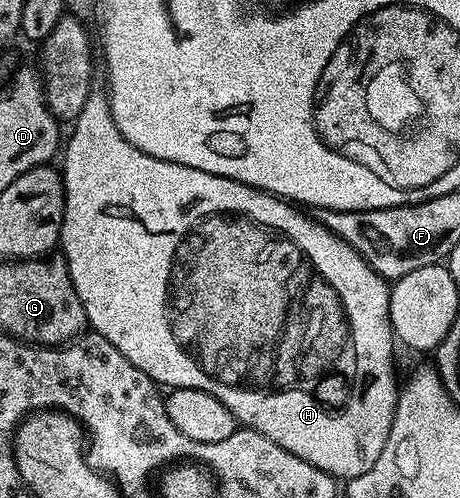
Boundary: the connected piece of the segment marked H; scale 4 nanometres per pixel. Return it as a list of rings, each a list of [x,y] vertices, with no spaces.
[[[94,88],[88,93],[86,104],[72,128],[72,135],[69,138],[67,135],[62,150],[64,219],[60,225],[58,246],[68,265],[74,292],[78,292],[87,325],[110,340],[110,344],[114,344],[114,348],[118,348],[118,352],[122,352],[122,356],[134,364],[134,368],[146,372],[153,382],[164,388],[194,388],[210,392],[210,396],[218,399],[236,417],[241,427],[257,430],[266,440],[278,444],[278,448],[298,456],[298,460],[314,464],[314,468],[331,474],[337,480],[357,478],[362,476],[362,472],[370,472],[370,468],[374,468],[374,460],[378,460],[378,456],[382,456],[382,448],[386,448],[398,397],[396,366],[392,363],[394,335],[390,316],[390,286],[383,275],[355,247],[325,226],[323,221],[316,219],[315,222],[308,215],[311,213],[297,208],[293,203],[277,198],[267,190],[255,190],[239,180],[158,160],[129,145],[112,125],[107,95],[103,89]]]

